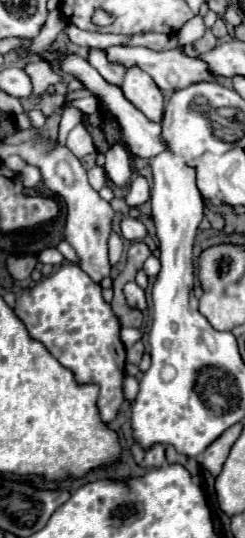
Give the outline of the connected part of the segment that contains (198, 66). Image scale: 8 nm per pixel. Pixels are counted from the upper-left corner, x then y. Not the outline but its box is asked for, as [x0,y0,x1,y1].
[107,45,217,91]

